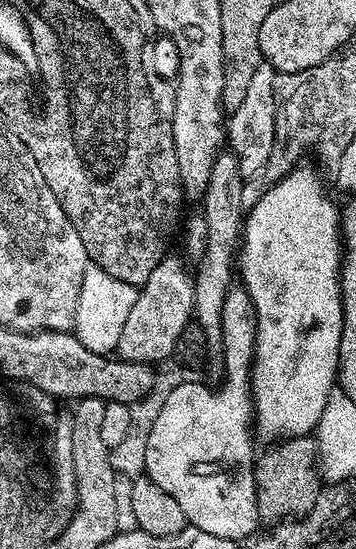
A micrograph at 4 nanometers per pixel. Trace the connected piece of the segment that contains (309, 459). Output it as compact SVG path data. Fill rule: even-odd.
M293 435L290 439L275 442L266 452L257 456L254 465L254 476L256 477L256 501L258 502L258 518L267 524L277 525L288 519L296 519L307 515L321 493L324 480L318 466L318 441L310 435Z

